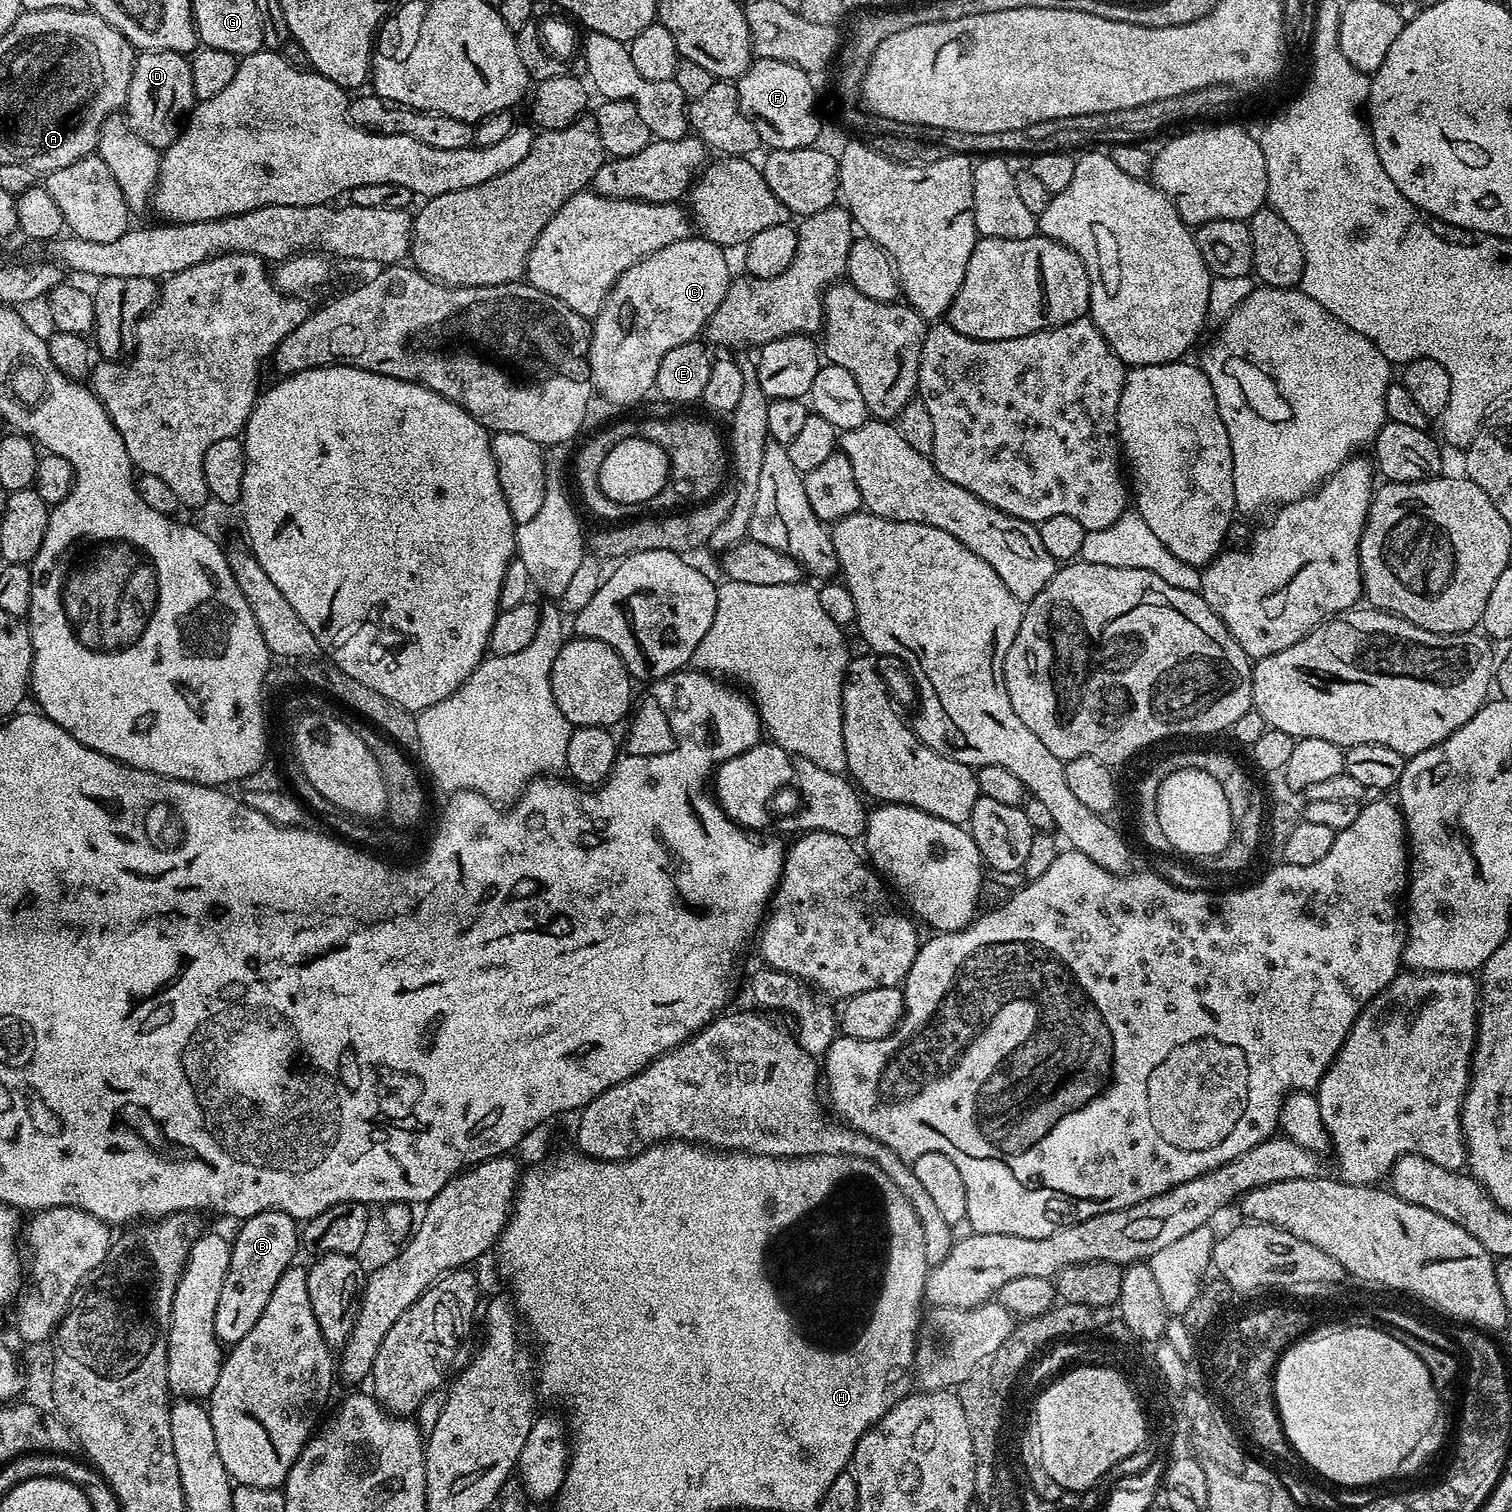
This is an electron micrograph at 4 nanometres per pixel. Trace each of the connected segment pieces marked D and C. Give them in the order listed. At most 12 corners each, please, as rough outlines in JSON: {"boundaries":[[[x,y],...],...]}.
{"boundaries":[[[144,50],[126,119],[161,150],[196,103],[185,53]],[[692,234],[621,274],[590,324],[612,404],[655,389],[734,272]]]}

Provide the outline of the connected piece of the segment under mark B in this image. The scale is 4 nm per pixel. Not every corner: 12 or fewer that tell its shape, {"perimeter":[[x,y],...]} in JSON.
{"perimeter":[[266,1210],[231,1241],[214,1306],[221,1345],[242,1342],[293,1267],[298,1224]]}

